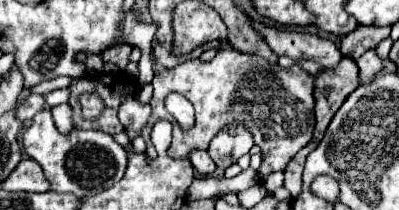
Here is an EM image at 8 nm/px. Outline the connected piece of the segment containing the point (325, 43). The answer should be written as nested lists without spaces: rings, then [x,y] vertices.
[[[250,20],[250,26],[254,32],[258,32],[264,38],[264,42],[278,56],[288,56],[292,60],[296,58],[316,60],[324,68],[336,66],[342,58],[338,46],[328,38],[320,38],[318,34],[306,34],[306,32],[302,34],[302,32],[268,26],[268,24],[254,22],[254,20]]]

